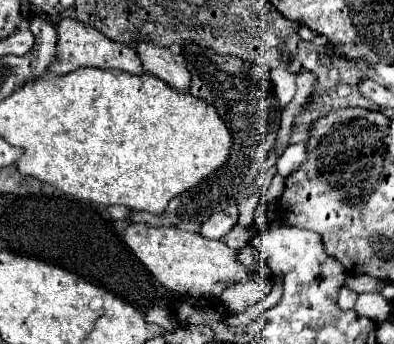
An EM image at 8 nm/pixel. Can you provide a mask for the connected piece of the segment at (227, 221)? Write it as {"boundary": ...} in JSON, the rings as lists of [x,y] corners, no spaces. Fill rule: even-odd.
{"boundary":[[[228,205],[224,211],[214,213],[210,219],[206,219],[202,223],[200,233],[210,239],[222,239],[236,223],[238,223],[238,209],[236,205]]]}

